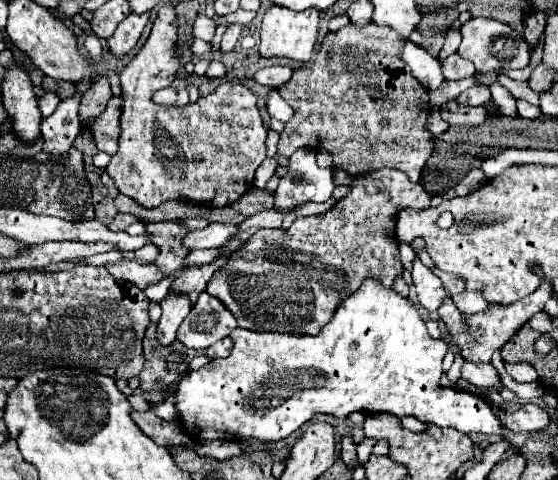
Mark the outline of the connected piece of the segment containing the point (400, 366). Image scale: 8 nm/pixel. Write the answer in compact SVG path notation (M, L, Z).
M364 281L362 287L358 289L358 293L350 295L336 311L334 319L324 325L320 329L320 333L316 337L302 337L302 335L288 335L288 333L260 333L260 331L246 331L246 329L240 329L236 327L234 333L230 333L230 339L234 341L234 349L232 349L232 355L226 357L226 359L212 359L206 367L198 369L198 371L188 371L178 383L176 383L176 401L174 401L174 407L178 411L178 417L180 417L180 425L190 433L190 437L194 437L196 441L216 441L216 439L222 439L222 441L232 441L232 439L238 439L238 441L248 441L248 439L254 439L254 441L264 441L264 443L272 443L272 441L280 441L280 439L286 439L288 435L292 435L298 427L302 427L306 421L310 421L314 415L318 413L328 413L328 415L334 415L334 417L340 417L340 419L346 419L350 413L354 411L364 411L364 413L394 413L396 417L416 417L420 419L422 423L432 423L432 425L438 425L438 427L454 427L458 429L460 433L482 433L482 435L500 435L506 443L508 443L508 449L514 449L512 441L508 439L508 435L504 433L502 425L498 423L498 419L494 417L494 411L490 409L490 405L486 405L486 401L482 401L480 397L476 395L470 395L466 391L456 391L456 389L448 389L448 387L442 387L438 381L440 381L440 375L442 375L442 357L446 355L448 351L448 343L444 341L438 341L438 339L432 339L426 331L426 325L422 321L422 317L418 315L418 309L404 297L400 297L398 293L394 293L394 289L386 289L382 285L378 285L378 281Z

